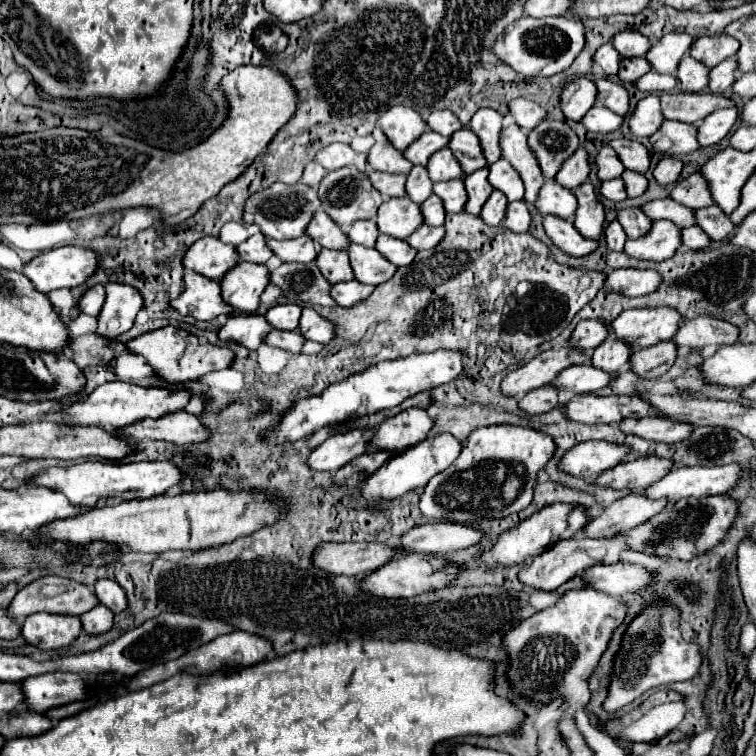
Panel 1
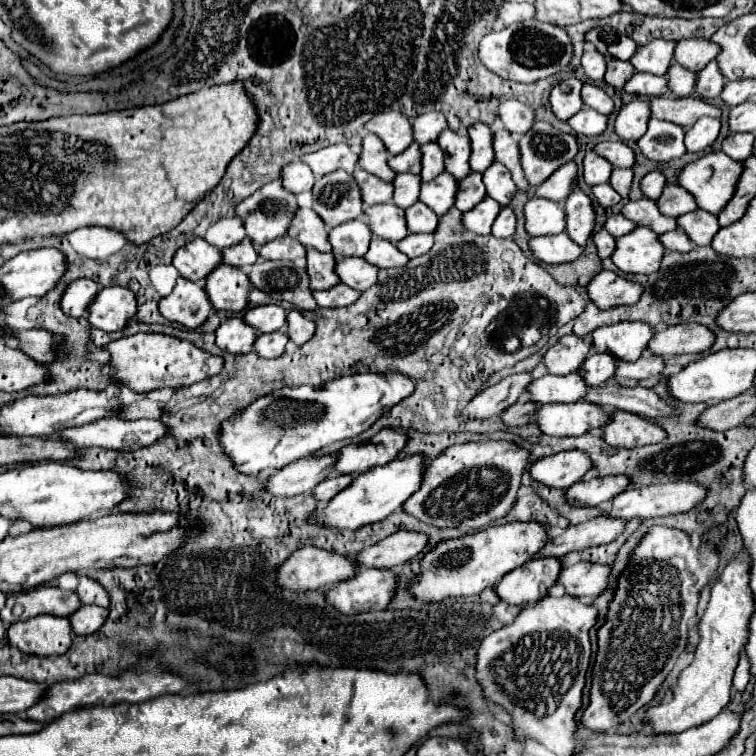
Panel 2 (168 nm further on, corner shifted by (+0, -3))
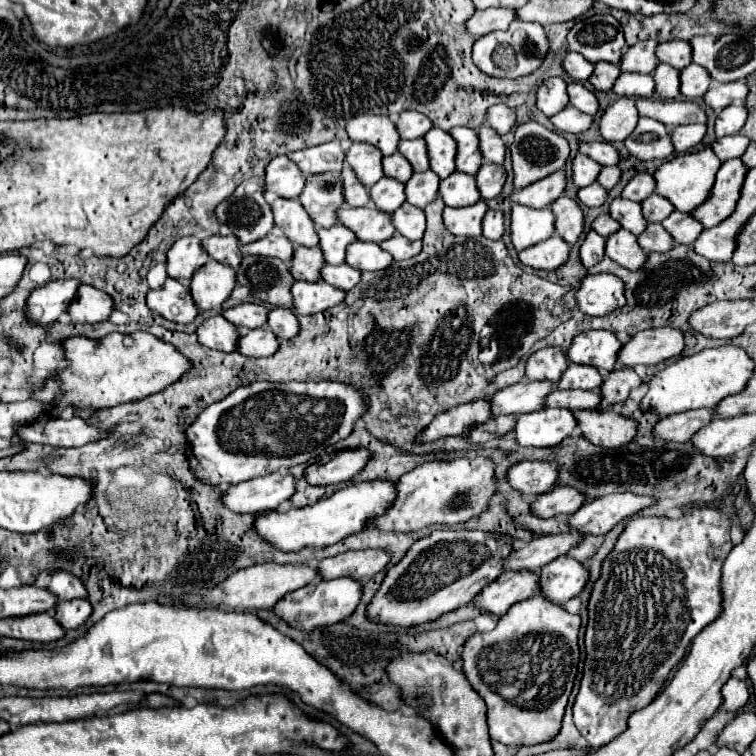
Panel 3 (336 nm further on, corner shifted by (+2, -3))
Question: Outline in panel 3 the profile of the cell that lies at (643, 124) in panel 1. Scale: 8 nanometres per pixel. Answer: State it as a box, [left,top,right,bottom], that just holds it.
[599,98,639,142]

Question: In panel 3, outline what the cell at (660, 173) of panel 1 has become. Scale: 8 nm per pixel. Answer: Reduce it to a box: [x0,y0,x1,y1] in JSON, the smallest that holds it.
[623,174,655,202]

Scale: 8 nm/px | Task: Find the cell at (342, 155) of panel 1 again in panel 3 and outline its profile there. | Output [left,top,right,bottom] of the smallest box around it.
[289,142,345,174]

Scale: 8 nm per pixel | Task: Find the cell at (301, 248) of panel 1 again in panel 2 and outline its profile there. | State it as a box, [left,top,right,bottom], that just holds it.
[259,234,305,260]

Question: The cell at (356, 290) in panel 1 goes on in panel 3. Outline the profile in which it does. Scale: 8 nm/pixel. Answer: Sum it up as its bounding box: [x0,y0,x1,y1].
[291,282,345,314]

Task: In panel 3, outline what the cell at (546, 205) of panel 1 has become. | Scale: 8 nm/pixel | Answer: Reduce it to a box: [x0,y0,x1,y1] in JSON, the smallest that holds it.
[511,204,555,252]

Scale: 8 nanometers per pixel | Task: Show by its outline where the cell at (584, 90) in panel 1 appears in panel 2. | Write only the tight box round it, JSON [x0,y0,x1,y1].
[549,78,583,120]

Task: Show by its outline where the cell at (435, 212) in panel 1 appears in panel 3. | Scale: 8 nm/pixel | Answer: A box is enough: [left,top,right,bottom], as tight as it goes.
[393,202,425,240]

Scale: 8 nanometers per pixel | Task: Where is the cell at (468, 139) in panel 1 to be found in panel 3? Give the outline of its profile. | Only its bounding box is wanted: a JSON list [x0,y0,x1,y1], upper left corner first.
[425,128,457,178]

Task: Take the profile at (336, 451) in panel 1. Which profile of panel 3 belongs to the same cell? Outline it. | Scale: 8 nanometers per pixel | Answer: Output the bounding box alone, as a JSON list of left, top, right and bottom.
[223,472,297,514]

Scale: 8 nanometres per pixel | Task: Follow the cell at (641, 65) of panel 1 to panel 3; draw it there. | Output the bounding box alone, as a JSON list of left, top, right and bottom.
[591,62,621,92]

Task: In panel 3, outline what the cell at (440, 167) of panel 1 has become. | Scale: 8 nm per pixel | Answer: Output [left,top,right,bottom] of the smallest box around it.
[399,138,429,172]

